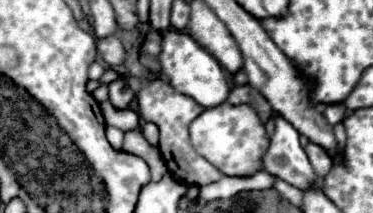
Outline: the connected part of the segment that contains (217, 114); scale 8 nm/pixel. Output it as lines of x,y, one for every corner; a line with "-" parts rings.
223,102
219,106
203,110
189,126
193,148
209,160
215,168
219,168
227,176
249,176
255,170
263,170
261,158
269,148
267,130
257,116
257,112
249,104
229,104

